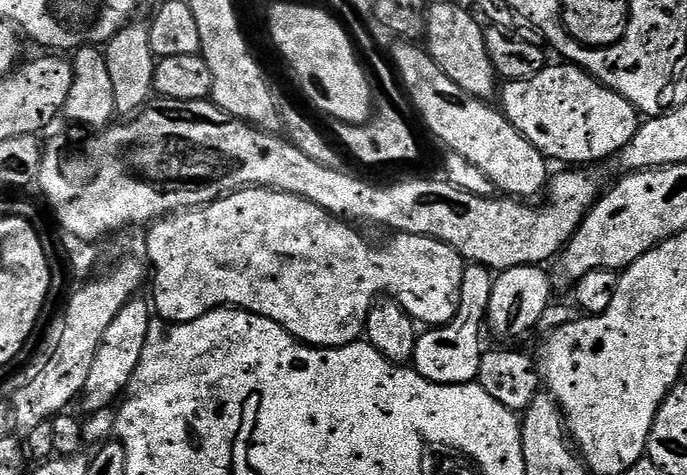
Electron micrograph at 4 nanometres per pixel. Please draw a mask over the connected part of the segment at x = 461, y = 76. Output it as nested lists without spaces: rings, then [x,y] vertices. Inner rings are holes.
[[[433,3],[428,9],[426,21],[426,51],[432,61],[447,74],[450,82],[462,86],[466,94],[488,102],[497,95],[498,77],[486,50],[485,29],[480,28],[481,21],[473,16],[460,4]]]

